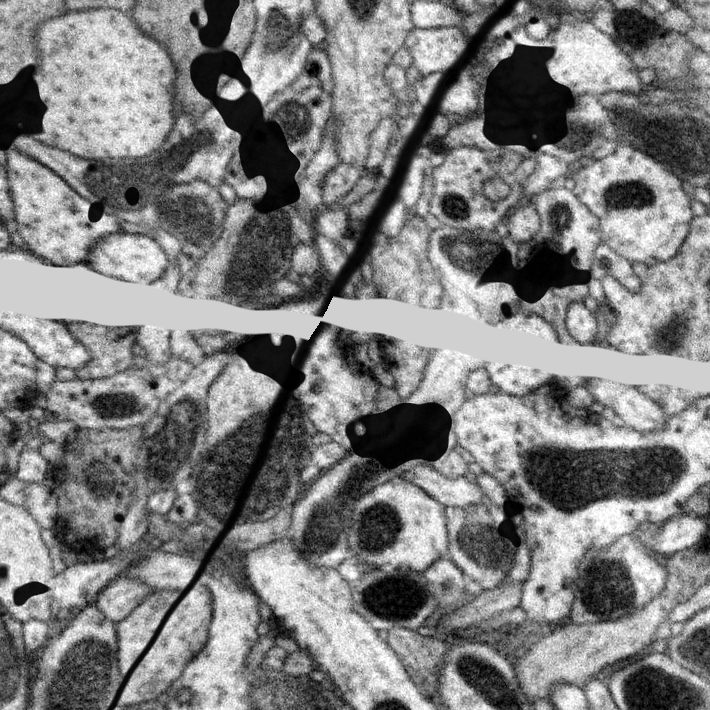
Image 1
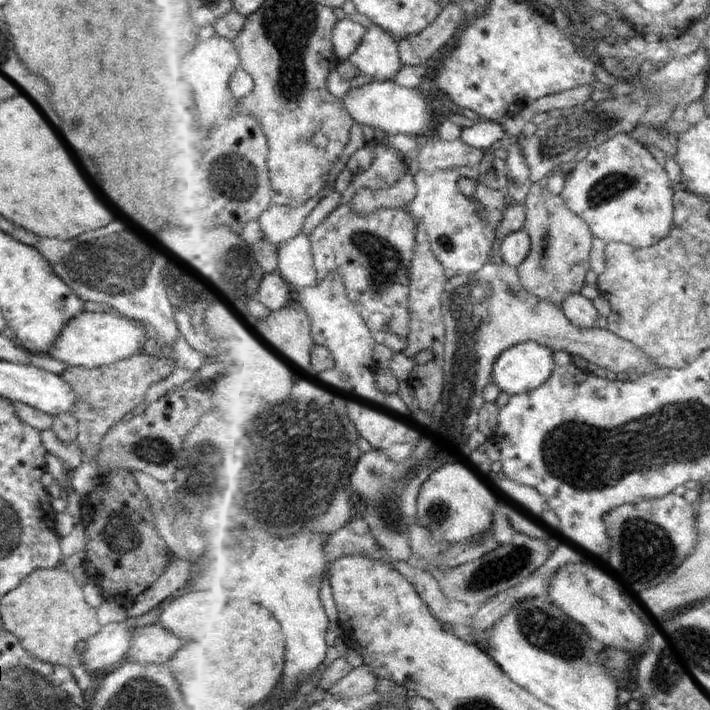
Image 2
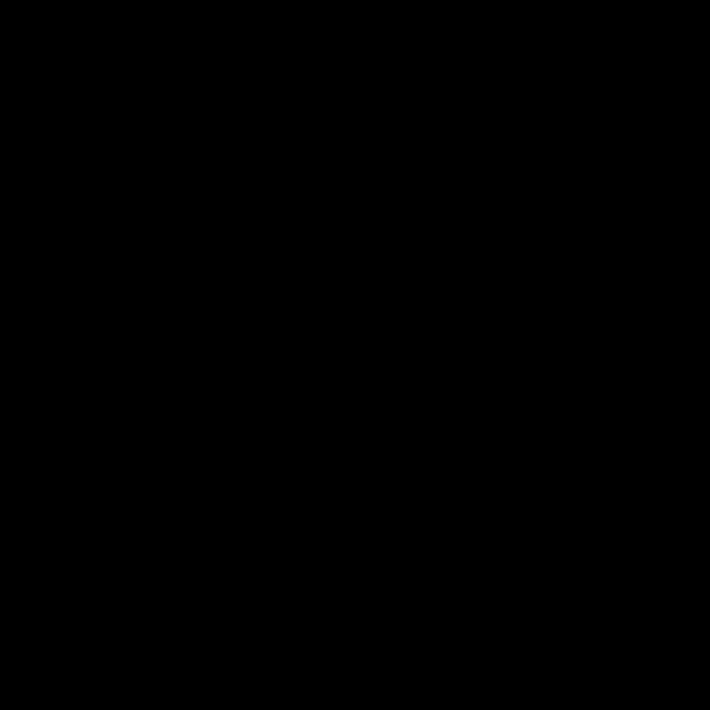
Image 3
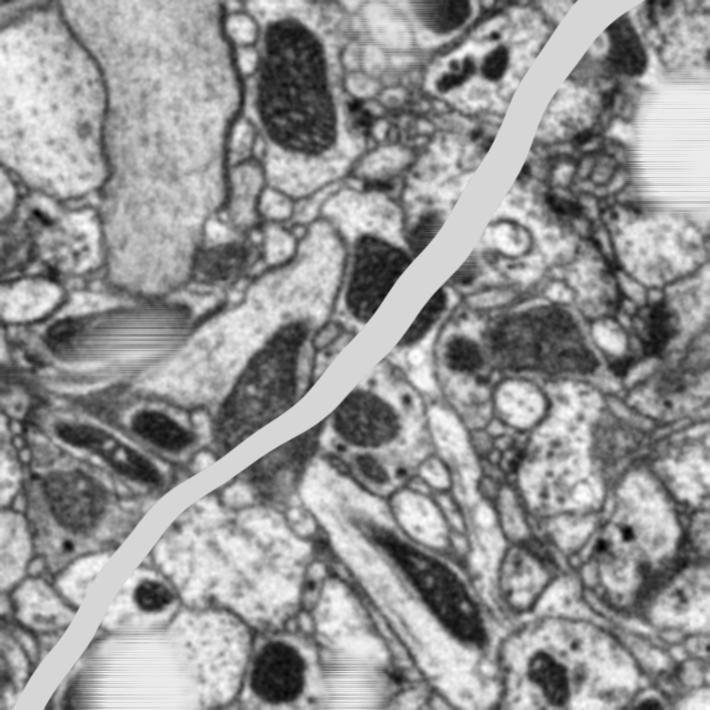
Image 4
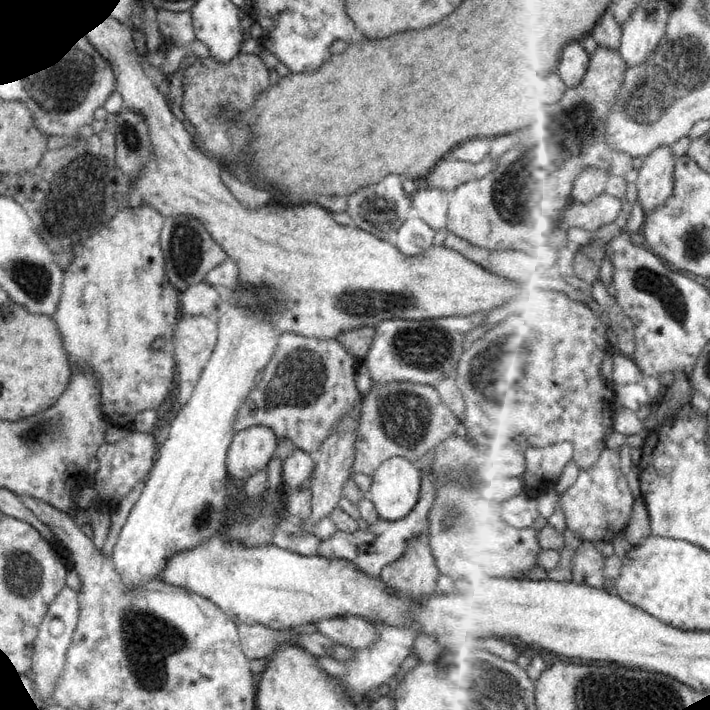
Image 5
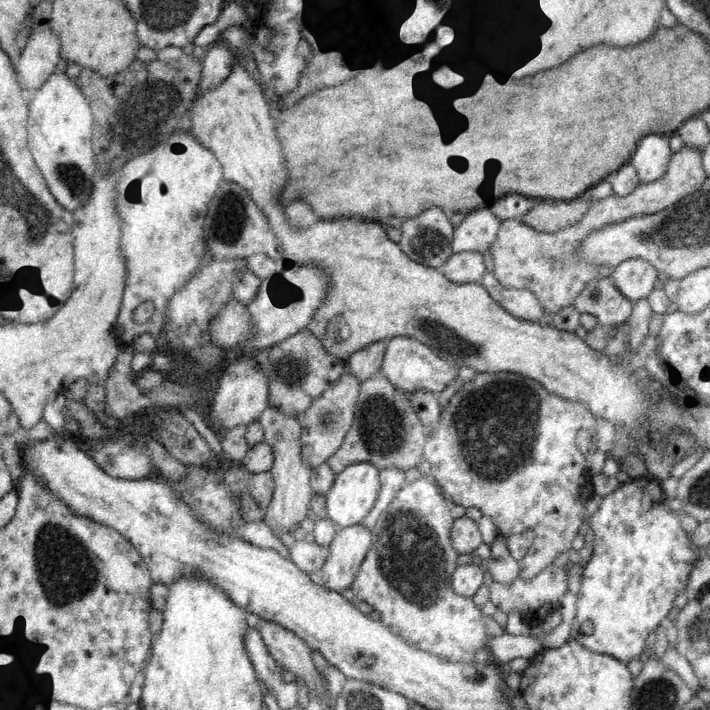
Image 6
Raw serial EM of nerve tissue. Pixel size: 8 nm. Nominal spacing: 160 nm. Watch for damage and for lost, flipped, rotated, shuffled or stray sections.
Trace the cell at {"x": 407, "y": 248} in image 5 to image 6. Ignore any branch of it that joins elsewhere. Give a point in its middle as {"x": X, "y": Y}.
{"x": 466, "y": 268}

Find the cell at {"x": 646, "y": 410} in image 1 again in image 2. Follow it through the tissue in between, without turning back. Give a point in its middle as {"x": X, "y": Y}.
{"x": 485, "y": 313}

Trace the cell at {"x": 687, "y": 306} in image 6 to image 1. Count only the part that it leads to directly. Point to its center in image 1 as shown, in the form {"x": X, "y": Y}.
{"x": 447, "y": 50}

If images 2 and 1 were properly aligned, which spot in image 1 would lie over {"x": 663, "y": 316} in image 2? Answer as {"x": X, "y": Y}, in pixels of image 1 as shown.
{"x": 667, "y": 333}

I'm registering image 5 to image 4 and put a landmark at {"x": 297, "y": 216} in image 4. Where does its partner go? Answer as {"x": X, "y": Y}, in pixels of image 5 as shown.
{"x": 439, "y": 240}

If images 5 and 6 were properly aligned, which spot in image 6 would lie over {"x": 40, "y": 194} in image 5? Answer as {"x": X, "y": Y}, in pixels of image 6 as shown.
{"x": 107, "y": 110}

